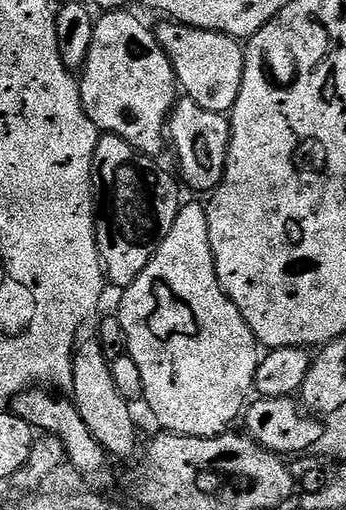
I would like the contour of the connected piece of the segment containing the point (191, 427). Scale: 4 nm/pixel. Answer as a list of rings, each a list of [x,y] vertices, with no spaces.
[[[196,201],[190,202],[189,205],[188,202],[181,204],[178,219],[174,219],[174,227],[170,227],[170,235],[166,235],[166,239],[162,239],[162,243],[156,248],[156,253],[150,259],[150,263],[146,263],[142,275],[138,275],[138,279],[134,279],[134,283],[130,283],[130,287],[123,290],[121,297],[124,298],[120,301],[118,316],[124,332],[126,353],[127,356],[134,359],[134,363],[138,363],[138,372],[142,374],[142,387],[144,388],[142,401],[143,404],[148,404],[149,411],[156,416],[156,421],[160,424],[159,428],[169,433],[185,433],[187,437],[217,437],[219,433],[225,432],[231,426],[228,424],[236,416],[236,420],[241,416],[242,410],[249,400],[248,392],[250,394],[253,392],[256,383],[256,368],[260,365],[262,353],[246,319],[242,319],[242,311],[238,311],[238,307],[234,307],[234,303],[224,294],[224,289],[218,283],[214,255],[210,247],[208,211],[203,204],[199,205]]]

